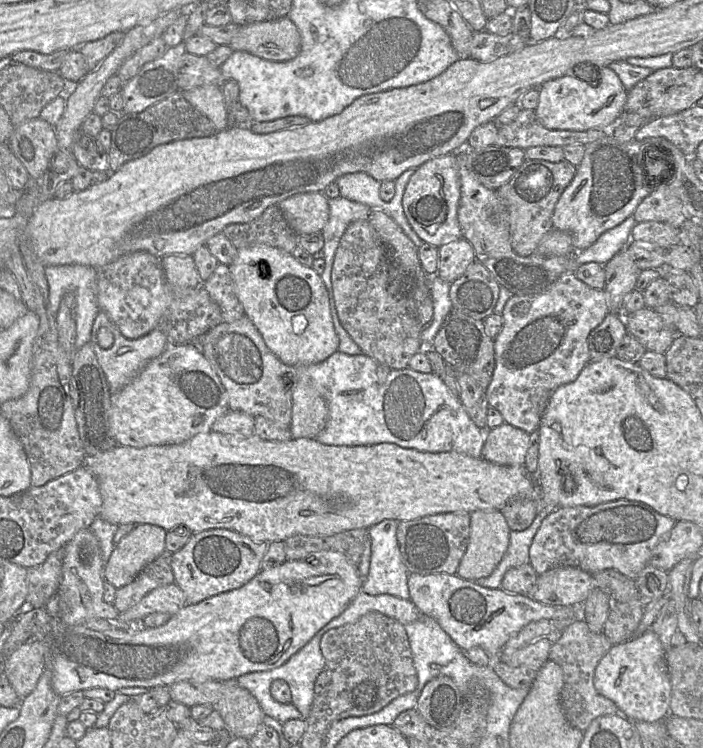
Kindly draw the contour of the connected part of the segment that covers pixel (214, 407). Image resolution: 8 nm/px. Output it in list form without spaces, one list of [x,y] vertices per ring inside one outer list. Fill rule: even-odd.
[[[188,343],[182,345],[168,345],[168,347],[163,351],[163,353],[151,360],[140,372],[139,374],[120,391],[110,395],[110,408],[108,412],[108,427],[113,439],[116,441],[117,445],[121,446],[131,446],[134,448],[144,448],[147,446],[160,446],[167,444],[181,444],[197,434],[206,433],[211,431],[214,422],[228,411],[228,396],[220,378],[212,368],[209,361],[204,357],[202,350],[195,343]]]

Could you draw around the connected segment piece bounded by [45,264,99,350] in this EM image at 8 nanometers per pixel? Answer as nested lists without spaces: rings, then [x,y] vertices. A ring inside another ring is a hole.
[[[79,264],[47,266],[45,269],[45,276],[49,286],[49,304],[54,317],[58,313],[63,296],[68,292],[75,294],[74,319],[77,350],[90,341],[93,322],[99,312],[97,304],[97,272],[97,268]]]

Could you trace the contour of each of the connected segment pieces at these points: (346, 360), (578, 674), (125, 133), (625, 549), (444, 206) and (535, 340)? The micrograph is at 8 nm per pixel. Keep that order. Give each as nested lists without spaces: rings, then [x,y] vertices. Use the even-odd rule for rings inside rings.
[[[342,196],[328,199],[329,219],[322,230],[324,238],[325,269],[321,274],[322,281],[327,289],[331,316],[335,332],[339,338],[337,352],[325,361],[313,365],[295,367],[296,383],[298,375],[308,377],[316,391],[324,398],[328,407],[328,419],[325,428],[315,438],[325,445],[334,446],[363,446],[381,443],[394,443],[403,448],[415,449],[420,452],[440,453],[458,452],[473,458],[482,457],[485,444],[485,432],[481,430],[469,417],[459,398],[451,394],[443,380],[434,373],[421,373],[410,368],[391,370],[386,381],[382,384],[377,380],[378,363],[371,357],[362,354],[359,346],[344,330],[336,312],[332,288],[332,269],[334,257],[340,240],[349,226],[357,220],[367,220],[371,208],[365,204],[346,199]]]
[[[576,619],[560,634],[554,631],[554,640],[549,650],[549,660],[557,663],[563,671],[564,684],[560,703],[568,722],[584,732],[599,716],[622,714],[617,705],[600,695],[594,687],[594,673],[599,661],[611,649],[612,643],[601,633],[593,633],[583,619]]]
[[[177,91],[141,112],[119,113],[119,119],[111,130],[111,145],[108,151],[110,172],[120,169],[128,161],[146,155],[158,145],[176,140],[213,136],[216,132],[218,131],[213,122],[195,108],[184,97],[182,91]]]
[[[627,499],[606,502],[593,507],[558,508],[546,515],[535,534],[529,549],[529,563],[538,575],[558,567],[576,567],[588,573],[613,569],[635,581],[648,565],[655,547],[668,536],[675,523],[676,520],[661,515],[649,505]]]
[[[456,153],[430,159],[417,167],[403,195],[404,214],[422,241],[436,246],[462,237],[458,222],[460,177]]]
[[[574,273],[562,274],[543,294],[513,295],[504,306],[503,327],[494,340],[495,369],[486,389],[488,404],[497,409],[504,422],[528,434],[538,430],[542,415],[554,391],[571,383],[590,362],[588,337],[609,313],[607,293],[589,287]]]

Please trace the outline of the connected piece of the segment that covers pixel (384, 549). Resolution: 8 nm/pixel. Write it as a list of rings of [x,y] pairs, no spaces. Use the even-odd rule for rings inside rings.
[[[383,520],[368,528],[371,542],[371,559],[360,560],[358,573],[363,579],[362,591],[368,595],[387,594],[408,600],[410,593],[408,589],[408,571],[404,565],[397,542],[396,532],[399,521]]]

